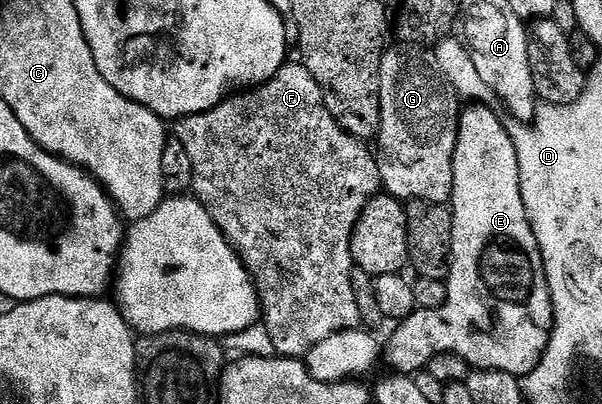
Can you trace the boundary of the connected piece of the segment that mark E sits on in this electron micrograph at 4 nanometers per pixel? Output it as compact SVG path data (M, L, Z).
M483 102L462 109L459 118L459 141L453 158L453 190L449 207L451 209L451 258L449 271L445 276L447 286L447 301L439 308L428 308L416 310L409 318L398 321L394 325L395 333L385 340L385 360L391 363L390 371L400 376L414 377L422 373L428 367L432 358L436 355L459 355L475 370L486 370L489 372L508 372L511 376L525 377L532 372L536 366L543 361L543 355L547 352L547 344L551 341L552 329L555 326L555 311L551 301L551 291L547 275L543 269L543 255L537 246L537 238L533 234L533 226L525 214L525 202L521 198L521 178L519 177L519 159L515 149L515 139L511 137L508 125L499 121L499 116L488 105Z

